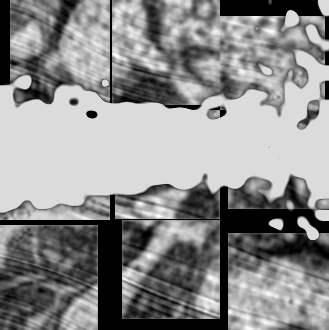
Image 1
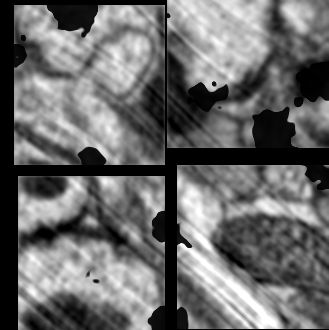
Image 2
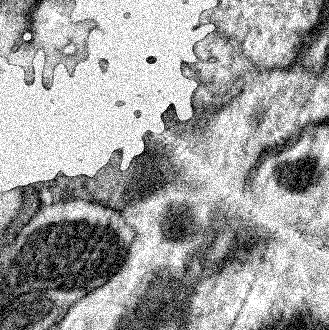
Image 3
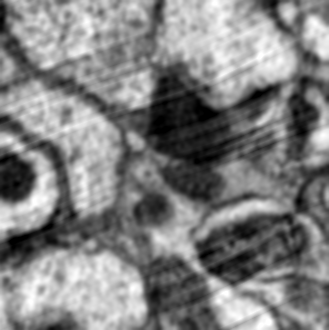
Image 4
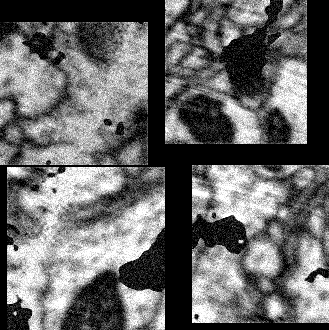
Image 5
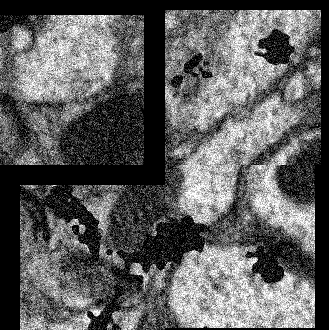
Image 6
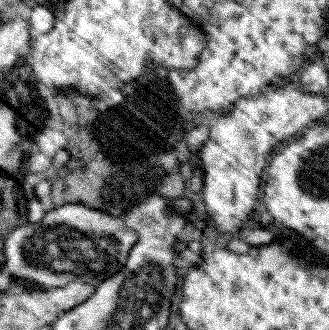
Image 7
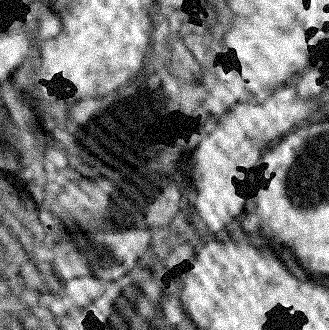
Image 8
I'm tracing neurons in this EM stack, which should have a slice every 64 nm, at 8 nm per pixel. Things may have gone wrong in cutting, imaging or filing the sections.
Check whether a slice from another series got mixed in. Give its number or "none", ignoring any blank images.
5

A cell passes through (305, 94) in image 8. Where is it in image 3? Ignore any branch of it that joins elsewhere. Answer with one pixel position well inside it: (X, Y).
(316, 60)

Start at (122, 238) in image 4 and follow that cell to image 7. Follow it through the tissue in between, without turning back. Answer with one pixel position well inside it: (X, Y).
(188, 258)

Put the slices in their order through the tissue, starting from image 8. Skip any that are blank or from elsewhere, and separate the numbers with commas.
8, 6, 7, 4, 1, 3, 2

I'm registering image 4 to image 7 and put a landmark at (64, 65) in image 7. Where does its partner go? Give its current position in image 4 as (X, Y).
(266, 64)

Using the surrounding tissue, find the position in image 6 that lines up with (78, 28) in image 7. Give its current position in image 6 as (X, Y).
(55, 43)

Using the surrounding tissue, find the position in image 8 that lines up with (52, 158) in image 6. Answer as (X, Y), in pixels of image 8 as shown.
(71, 151)

